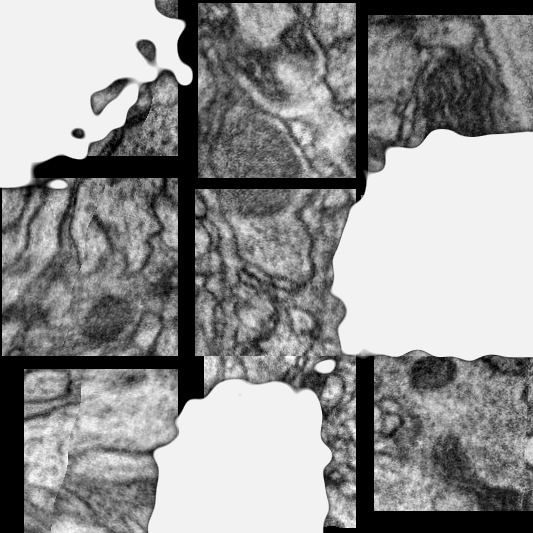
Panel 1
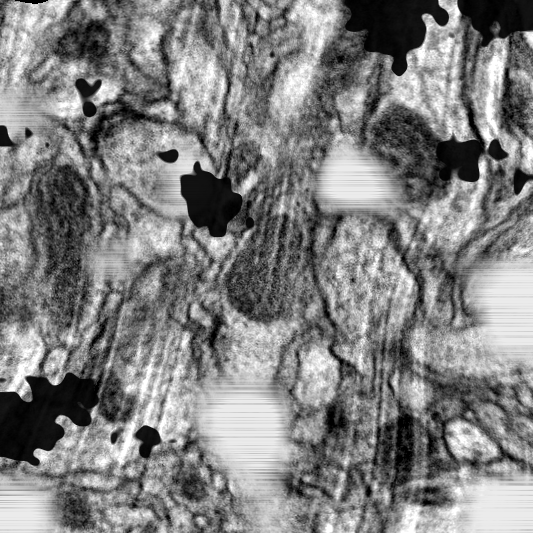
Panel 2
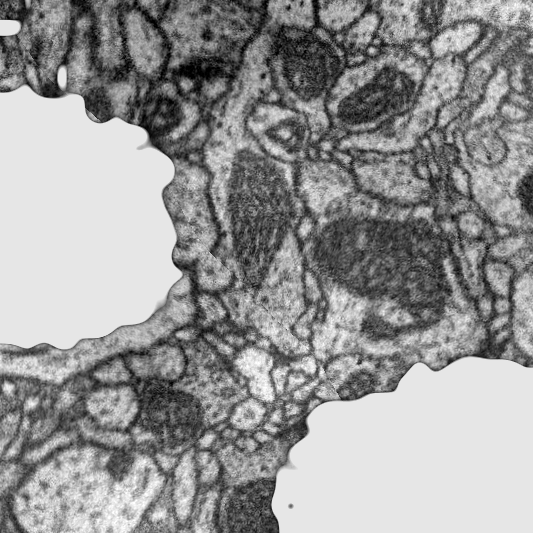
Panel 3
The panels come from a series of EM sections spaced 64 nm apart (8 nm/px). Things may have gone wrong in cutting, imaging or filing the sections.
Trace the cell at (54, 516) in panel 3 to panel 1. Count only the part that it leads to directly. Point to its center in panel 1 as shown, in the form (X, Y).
(111, 404)

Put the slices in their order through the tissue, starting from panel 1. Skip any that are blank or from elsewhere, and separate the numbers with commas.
1, 2, 3

